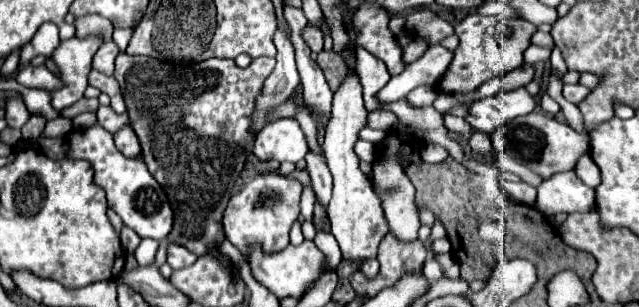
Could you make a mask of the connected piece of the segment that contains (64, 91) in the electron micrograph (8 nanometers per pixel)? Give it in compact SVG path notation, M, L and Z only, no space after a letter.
M71 38L61 42L51 58L59 70L59 80L63 82L61 88L51 90L51 106L59 112L77 100L83 98L87 88L87 76L91 72L91 58L97 52L101 42L97 38Z

